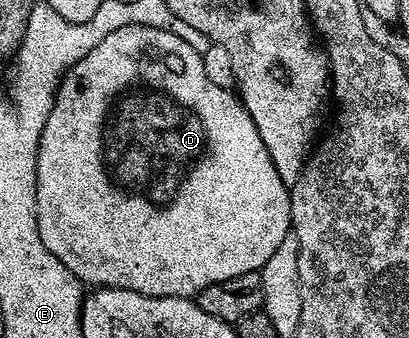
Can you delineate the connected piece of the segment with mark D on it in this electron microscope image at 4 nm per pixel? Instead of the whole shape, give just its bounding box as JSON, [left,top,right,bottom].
[36,26,292,298]

